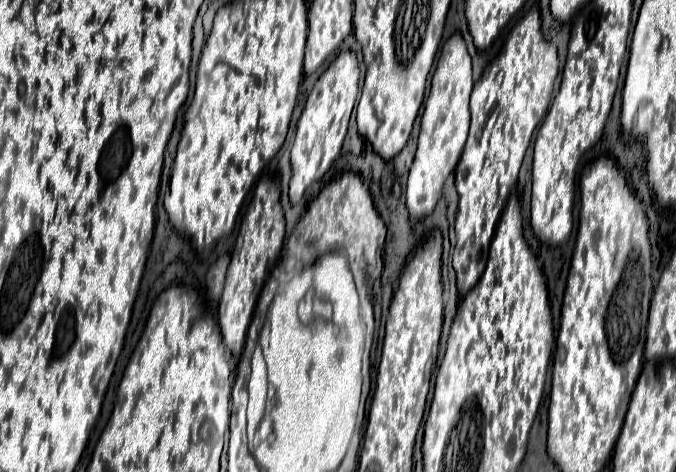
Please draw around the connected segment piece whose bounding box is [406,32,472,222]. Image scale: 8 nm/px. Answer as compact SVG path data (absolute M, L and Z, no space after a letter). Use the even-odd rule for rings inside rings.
M454 32L442 46L440 58L436 64L436 72L432 76L430 96L424 106L422 122L420 122L420 136L418 136L418 150L414 156L414 164L408 176L406 188L406 206L410 218L418 222L420 218L432 214L436 202L442 196L442 186L448 174L456 168L458 158L462 154L468 124L470 124L470 110L468 100L472 92L472 62L466 50L466 42L460 32Z

